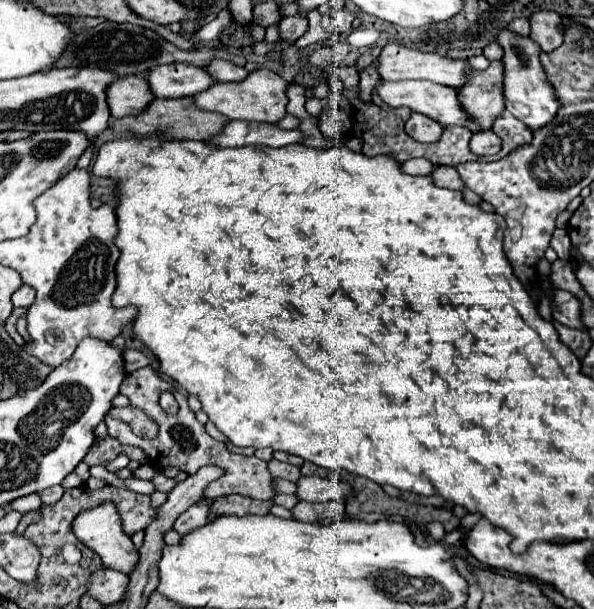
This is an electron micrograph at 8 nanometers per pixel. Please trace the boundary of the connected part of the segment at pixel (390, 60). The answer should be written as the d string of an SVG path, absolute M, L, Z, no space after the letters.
M387 44L383 46L383 52L379 56L379 76L381 80L431 80L437 84L445 84L445 86L453 86L453 88L463 88L469 80L469 74L473 72L471 64L467 60L461 58L447 58L435 52L419 52L419 50L411 50L399 44Z

